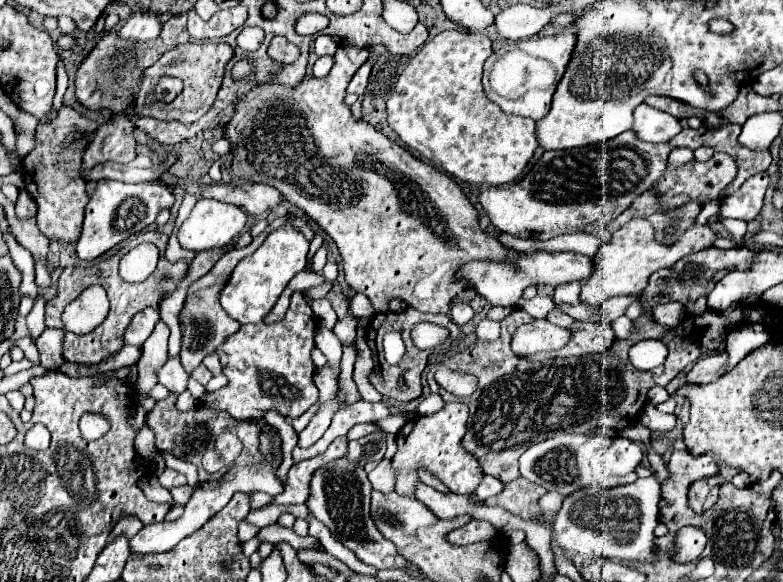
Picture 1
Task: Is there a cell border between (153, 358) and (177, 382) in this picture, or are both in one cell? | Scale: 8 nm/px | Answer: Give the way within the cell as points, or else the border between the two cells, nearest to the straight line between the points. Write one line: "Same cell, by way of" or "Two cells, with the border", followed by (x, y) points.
Two cells, with the border (158, 383), (157, 375), (155, 374), (155, 372), (161, 366), (163, 366), (163, 364), (165, 364), (168, 357)

